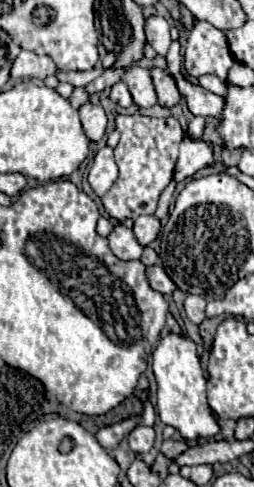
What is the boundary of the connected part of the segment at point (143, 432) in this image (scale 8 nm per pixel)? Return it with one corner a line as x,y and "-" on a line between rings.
138,424
130,434
128,434
128,444
132,448
132,452
136,454
146,454
152,450
154,446
154,428
148,428
144,424

